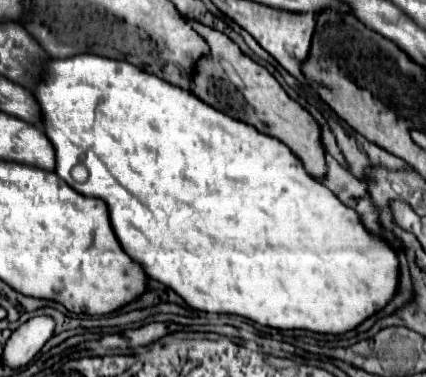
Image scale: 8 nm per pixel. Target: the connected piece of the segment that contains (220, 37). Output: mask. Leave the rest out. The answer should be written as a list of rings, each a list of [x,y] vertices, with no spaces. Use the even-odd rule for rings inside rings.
[[[188,21],[188,23],[194,27],[194,31],[200,33],[200,37],[210,47],[210,55],[200,57],[200,61],[194,67],[192,87],[190,87],[192,93],[204,103],[208,103],[210,107],[238,121],[254,125],[260,133],[266,133],[286,143],[286,147],[304,163],[306,171],[312,177],[322,177],[326,173],[324,147],[320,143],[320,129],[316,121],[310,117],[310,113],[302,109],[296,101],[292,101],[282,89],[282,85],[262,65],[246,57],[238,49],[238,45],[230,41],[224,33],[206,27],[198,21]]]

